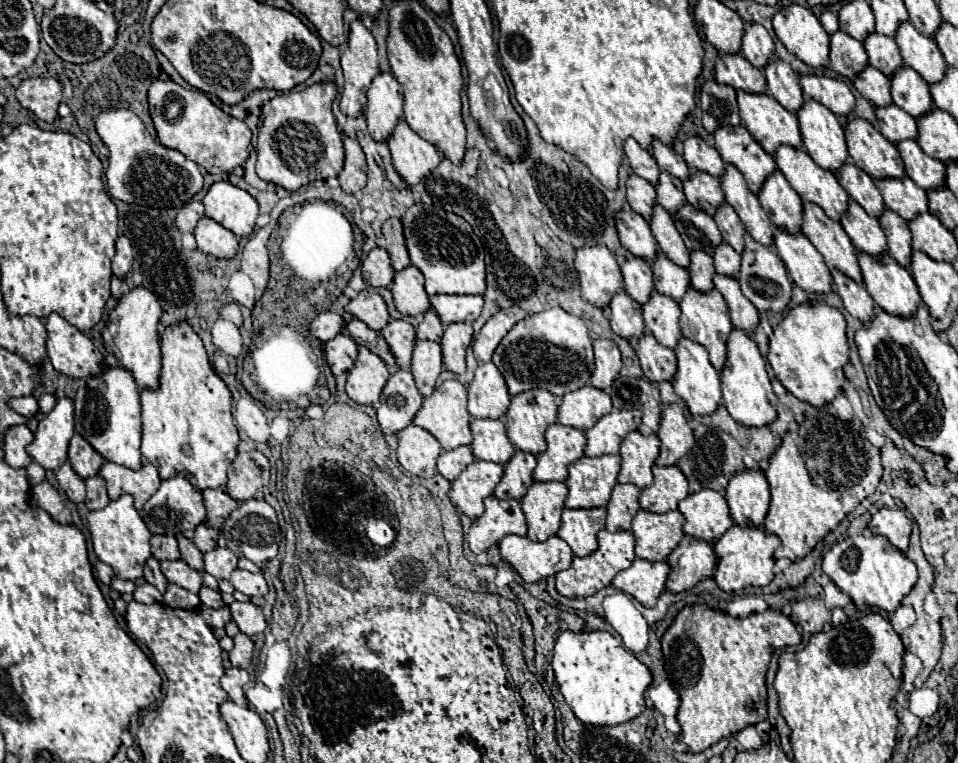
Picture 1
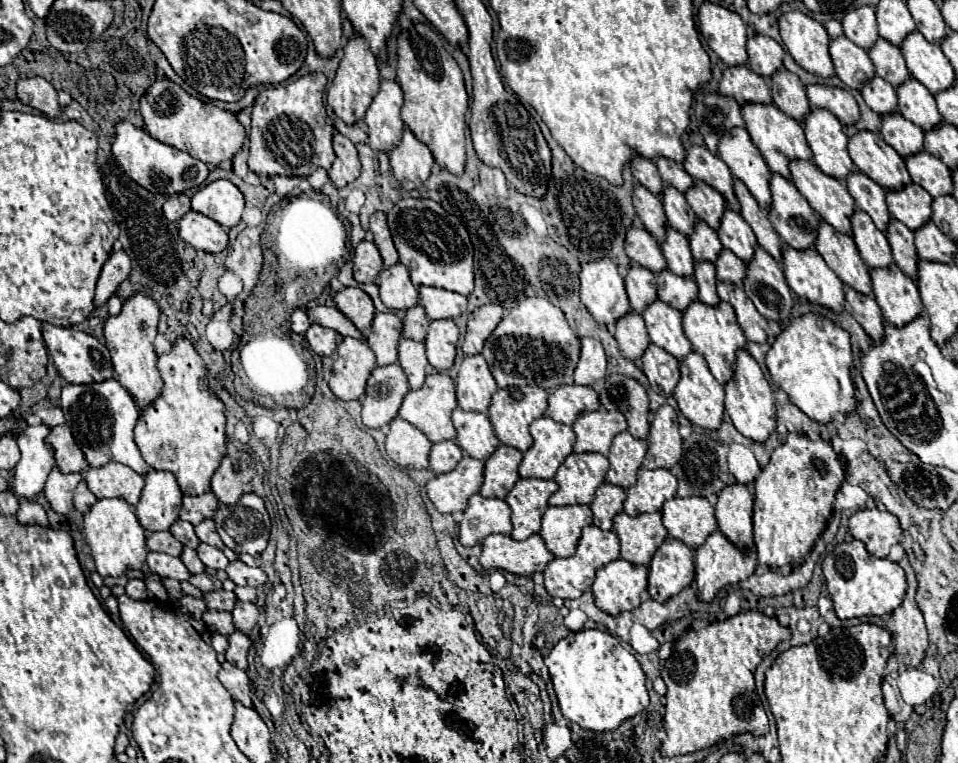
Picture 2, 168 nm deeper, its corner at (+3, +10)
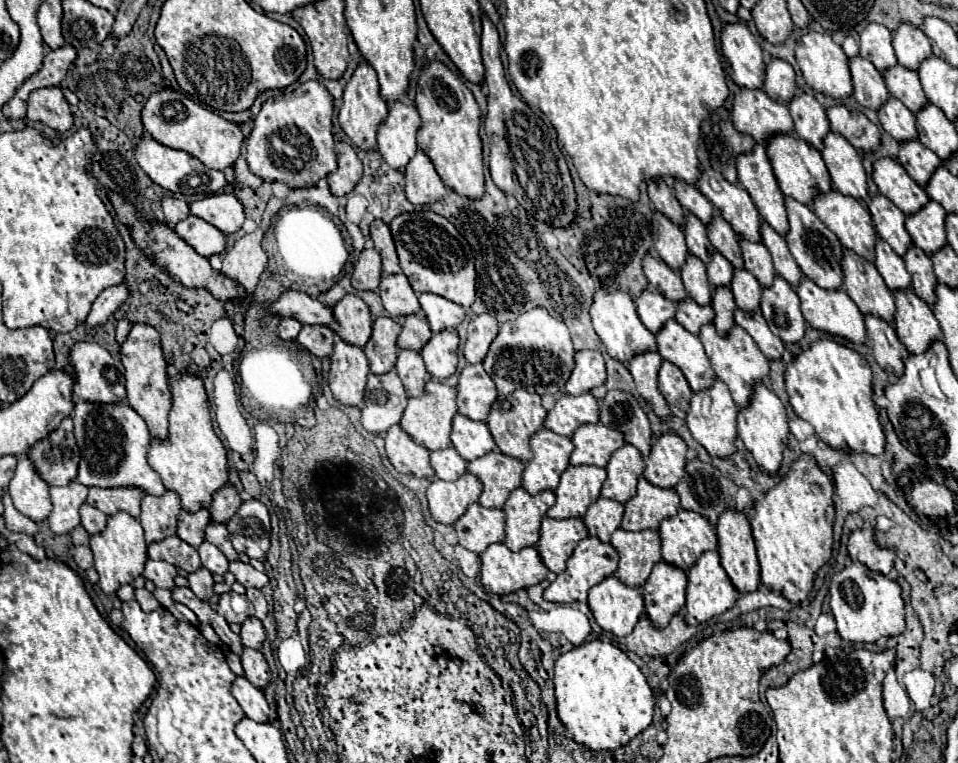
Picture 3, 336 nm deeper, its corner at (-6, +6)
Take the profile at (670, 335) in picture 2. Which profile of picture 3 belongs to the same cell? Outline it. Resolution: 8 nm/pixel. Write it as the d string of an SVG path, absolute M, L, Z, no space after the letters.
M669 320L661 326L655 338L661 358L681 368L693 392L709 388L713 384L715 372L705 356L699 336L685 330L677 320Z

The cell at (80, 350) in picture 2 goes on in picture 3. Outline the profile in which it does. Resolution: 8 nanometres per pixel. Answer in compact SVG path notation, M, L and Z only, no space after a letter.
M75 342L75 346L69 352L67 372L73 374L75 378L73 392L81 400L109 404L109 402L121 402L125 398L125 370L121 368L121 362L115 360L97 342Z

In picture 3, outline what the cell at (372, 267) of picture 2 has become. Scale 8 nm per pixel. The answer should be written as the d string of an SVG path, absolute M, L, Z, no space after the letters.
M363 250L353 270L351 284L355 290L377 290L381 280L381 256L377 250Z

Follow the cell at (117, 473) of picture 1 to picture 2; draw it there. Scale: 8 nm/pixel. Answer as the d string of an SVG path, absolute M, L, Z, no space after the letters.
M110 462L100 470L88 468L82 478L96 498L124 498L130 506L136 506L144 486L144 476L118 462Z

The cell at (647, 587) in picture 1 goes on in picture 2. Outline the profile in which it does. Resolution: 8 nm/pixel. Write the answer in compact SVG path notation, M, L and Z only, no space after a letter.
M618 558L596 572L592 584L594 604L602 612L618 616L620 612L628 612L640 606L646 586L648 586L648 568L632 566L630 562Z

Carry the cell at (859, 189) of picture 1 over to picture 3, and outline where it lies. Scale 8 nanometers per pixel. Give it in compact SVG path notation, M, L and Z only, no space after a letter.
M875 194L869 198L867 204L871 216L873 216L873 224L877 228L877 234L889 242L889 246L903 256L907 246L911 244L911 236L907 234L903 222L905 222L905 214L883 194Z

